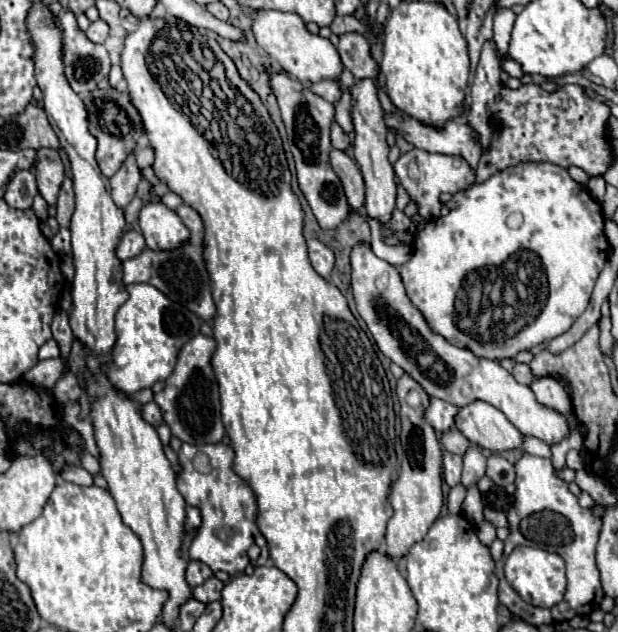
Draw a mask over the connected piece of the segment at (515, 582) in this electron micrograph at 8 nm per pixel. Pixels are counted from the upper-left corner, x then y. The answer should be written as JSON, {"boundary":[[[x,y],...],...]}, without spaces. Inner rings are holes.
{"boundary":[[[516,547],[506,559],[506,579],[510,587],[528,603],[536,607],[552,607],[562,601],[566,591],[566,567],[564,559],[556,553],[548,553],[536,547]]]}

